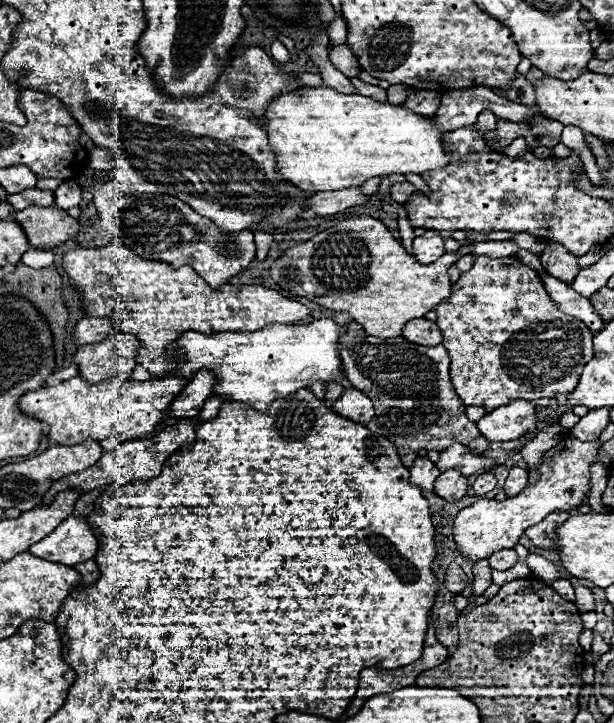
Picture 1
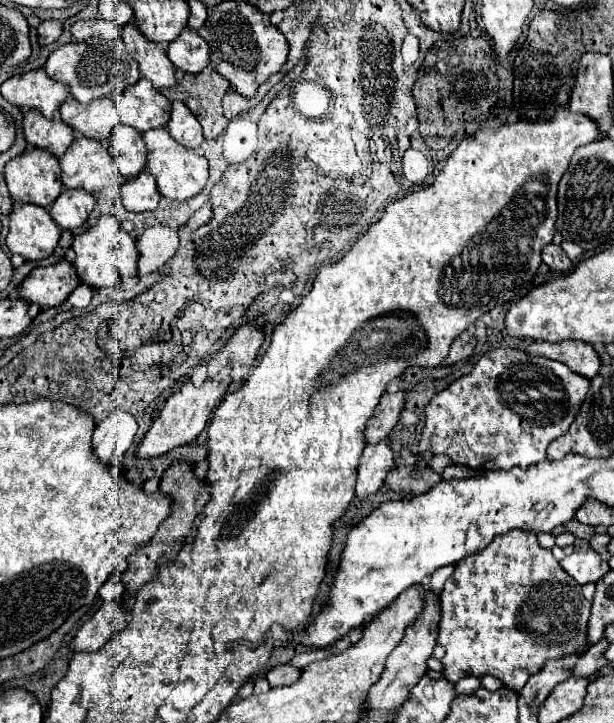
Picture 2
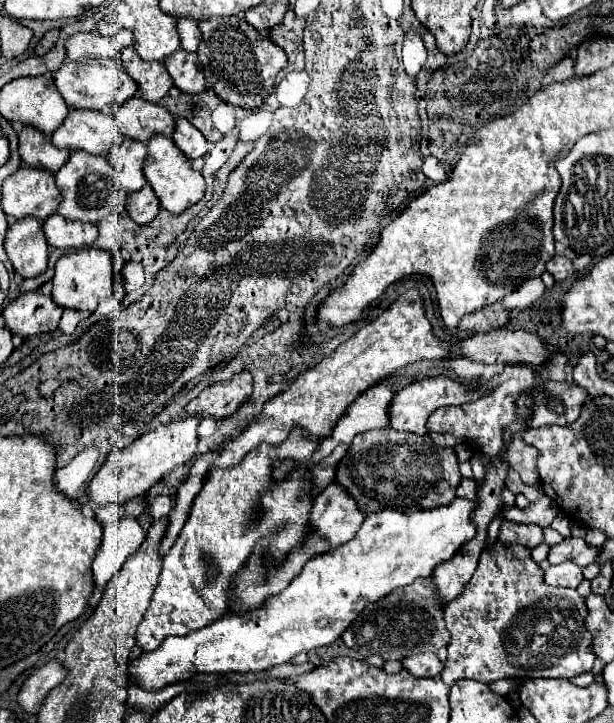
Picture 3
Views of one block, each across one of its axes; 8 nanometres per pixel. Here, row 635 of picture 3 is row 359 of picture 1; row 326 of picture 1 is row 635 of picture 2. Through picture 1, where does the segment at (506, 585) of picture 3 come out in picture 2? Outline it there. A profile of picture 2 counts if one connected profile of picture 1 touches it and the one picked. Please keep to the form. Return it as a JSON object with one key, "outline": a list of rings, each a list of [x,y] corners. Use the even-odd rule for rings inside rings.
{"outline":[[[510,530],[508,534],[498,535],[492,541],[492,546],[488,546],[488,550],[482,550],[480,554],[470,554],[468,558],[464,558],[462,562],[456,564],[456,572],[446,580],[444,584],[444,590],[442,590],[442,596],[440,596],[440,602],[442,602],[442,620],[440,620],[440,634],[438,634],[438,644],[446,648],[446,656],[442,658],[442,674],[446,680],[450,682],[458,682],[460,678],[464,676],[496,676],[504,682],[506,688],[510,690],[516,690],[520,692],[522,686],[528,682],[530,676],[538,674],[544,664],[548,660],[556,660],[556,658],[564,658],[564,654],[576,654],[576,650],[584,652],[584,646],[586,646],[586,634],[588,634],[588,618],[590,618],[590,602],[582,596],[582,590],[580,590],[580,584],[570,578],[562,568],[560,564],[554,560],[554,556],[550,554],[550,550],[542,548],[536,540],[536,534],[524,534],[524,530]]]}

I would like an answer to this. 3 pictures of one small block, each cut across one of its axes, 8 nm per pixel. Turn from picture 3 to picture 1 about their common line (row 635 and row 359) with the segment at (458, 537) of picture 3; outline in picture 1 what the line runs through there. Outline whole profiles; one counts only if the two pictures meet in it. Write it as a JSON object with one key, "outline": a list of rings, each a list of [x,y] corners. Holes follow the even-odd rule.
{"outline":[[[322,318],[306,326],[286,326],[286,324],[272,324],[264,330],[258,332],[242,332],[242,334],[232,334],[232,332],[220,332],[212,336],[204,336],[200,332],[184,332],[180,340],[176,342],[176,350],[184,352],[186,360],[180,364],[176,372],[170,372],[170,376],[180,376],[180,378],[192,378],[196,370],[208,368],[216,374],[218,382],[214,386],[214,396],[222,396],[226,400],[234,402],[246,402],[256,410],[266,410],[272,400],[280,396],[288,396],[300,388],[310,388],[314,382],[332,382],[340,384],[344,388],[353,388],[346,378],[346,372],[342,368],[340,360],[340,338],[346,334],[346,324],[338,324],[336,318]]]}

